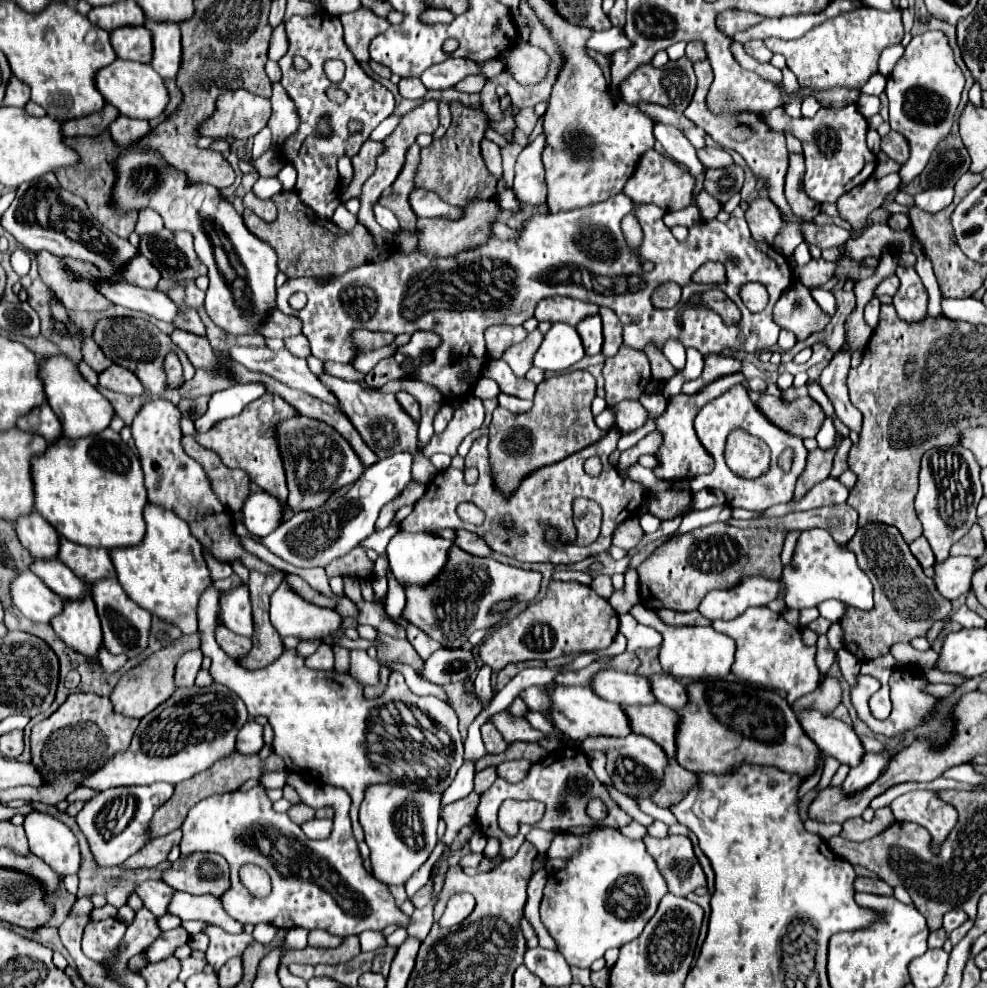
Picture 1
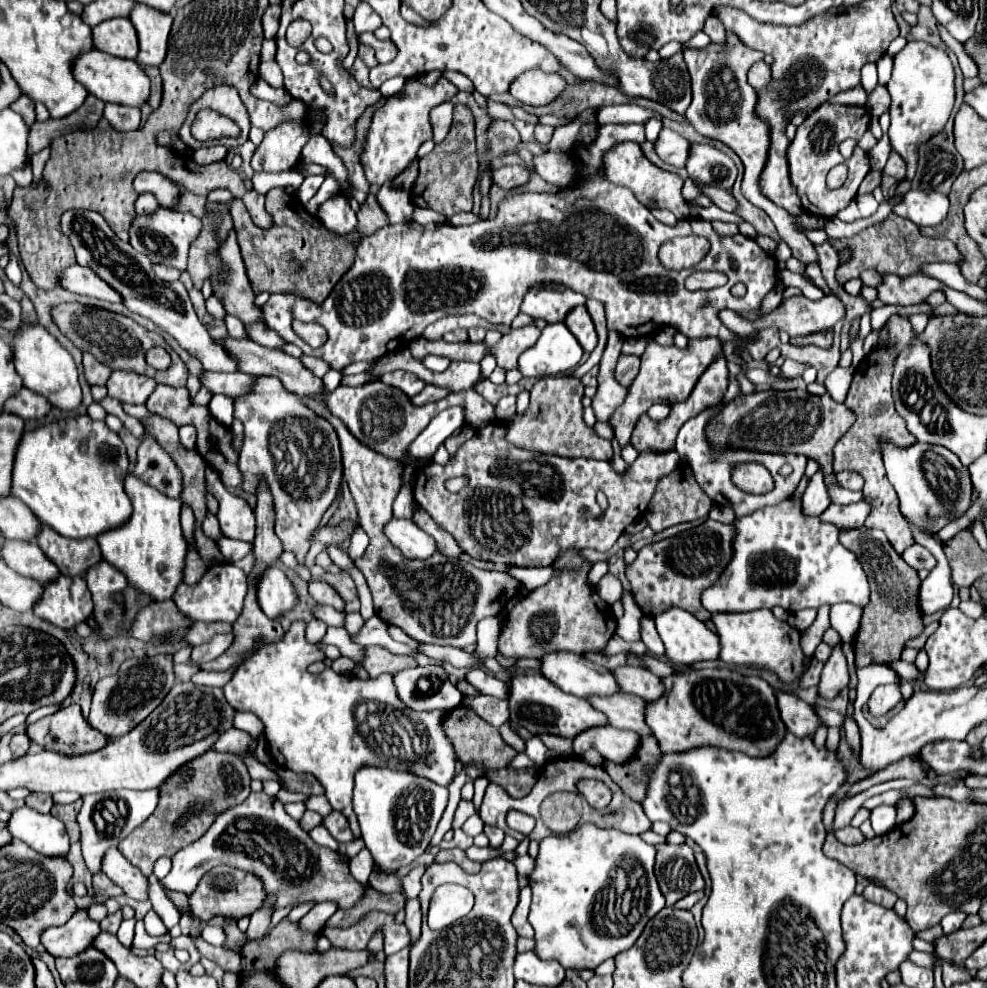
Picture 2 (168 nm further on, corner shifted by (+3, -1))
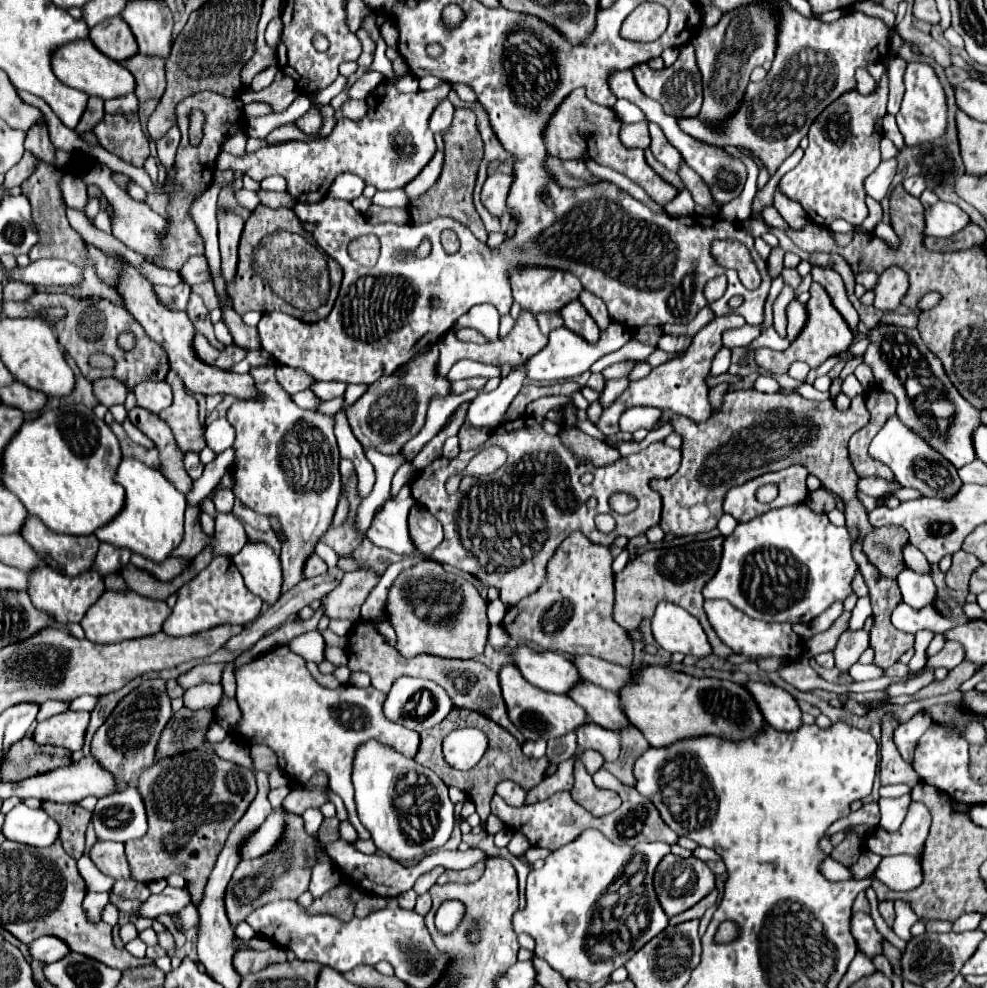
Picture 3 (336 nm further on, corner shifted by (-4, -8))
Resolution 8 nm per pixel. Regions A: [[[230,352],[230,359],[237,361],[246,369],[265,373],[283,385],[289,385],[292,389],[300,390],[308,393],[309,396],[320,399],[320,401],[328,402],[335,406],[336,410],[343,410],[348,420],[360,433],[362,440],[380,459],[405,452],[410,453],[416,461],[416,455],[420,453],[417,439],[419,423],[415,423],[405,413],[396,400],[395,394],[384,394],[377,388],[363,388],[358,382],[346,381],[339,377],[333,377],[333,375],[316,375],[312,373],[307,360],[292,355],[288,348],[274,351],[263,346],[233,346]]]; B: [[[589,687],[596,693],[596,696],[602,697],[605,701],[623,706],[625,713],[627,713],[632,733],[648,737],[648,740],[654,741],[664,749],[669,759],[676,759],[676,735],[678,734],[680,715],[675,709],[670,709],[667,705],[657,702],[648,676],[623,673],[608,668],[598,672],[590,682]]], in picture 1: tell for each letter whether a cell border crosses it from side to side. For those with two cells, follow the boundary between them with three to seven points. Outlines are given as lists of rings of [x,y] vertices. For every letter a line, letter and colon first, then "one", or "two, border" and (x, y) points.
A: two, border (319, 375), (318, 377), (339, 402), (341, 409)
B: two, border (656, 702), (639, 704), (623, 707)

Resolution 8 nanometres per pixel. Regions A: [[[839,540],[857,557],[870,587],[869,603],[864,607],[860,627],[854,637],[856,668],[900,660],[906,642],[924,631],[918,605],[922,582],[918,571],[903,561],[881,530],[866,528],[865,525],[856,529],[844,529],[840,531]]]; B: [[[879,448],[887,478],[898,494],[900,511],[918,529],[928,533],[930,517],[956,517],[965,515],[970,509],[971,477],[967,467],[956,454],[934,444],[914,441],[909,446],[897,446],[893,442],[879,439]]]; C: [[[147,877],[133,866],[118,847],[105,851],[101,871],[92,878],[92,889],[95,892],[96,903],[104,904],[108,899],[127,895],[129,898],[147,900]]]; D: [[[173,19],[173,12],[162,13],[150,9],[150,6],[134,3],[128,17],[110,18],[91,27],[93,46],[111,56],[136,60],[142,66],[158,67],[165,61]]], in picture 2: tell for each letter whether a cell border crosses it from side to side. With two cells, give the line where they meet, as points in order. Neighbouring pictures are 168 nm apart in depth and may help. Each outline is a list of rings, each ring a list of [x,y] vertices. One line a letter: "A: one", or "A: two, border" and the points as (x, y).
A: one
B: one
C: two, border (101, 871), (114, 881), (125, 894)
D: two, border (128, 16), (136, 32), (138, 42), (136, 59)

